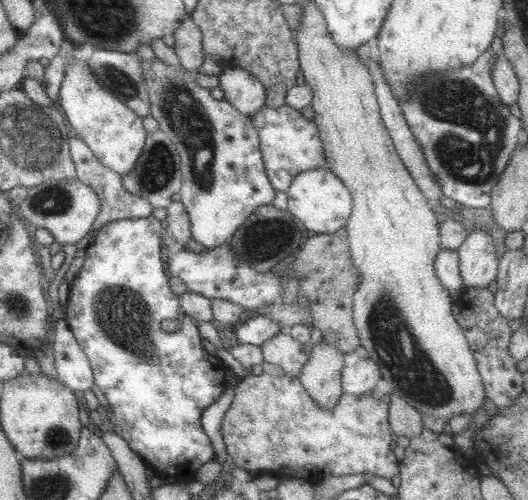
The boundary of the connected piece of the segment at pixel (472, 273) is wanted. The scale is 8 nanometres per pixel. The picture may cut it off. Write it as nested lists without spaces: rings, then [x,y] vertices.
[[[468,229],[467,238],[456,250],[463,289],[487,288],[496,279],[498,258],[491,236],[485,230]]]

